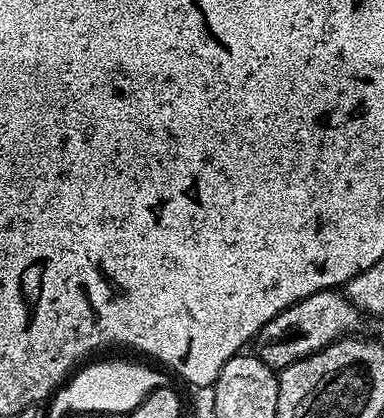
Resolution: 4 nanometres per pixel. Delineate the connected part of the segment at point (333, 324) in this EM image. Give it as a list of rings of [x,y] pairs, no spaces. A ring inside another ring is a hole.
[[[336,289],[319,291],[290,305],[260,330],[258,357],[273,369],[289,367],[294,361],[318,353],[339,339],[355,336],[359,332],[356,330],[360,327],[360,319],[362,313],[349,301],[347,295]]]

